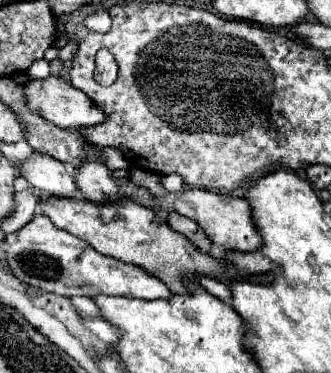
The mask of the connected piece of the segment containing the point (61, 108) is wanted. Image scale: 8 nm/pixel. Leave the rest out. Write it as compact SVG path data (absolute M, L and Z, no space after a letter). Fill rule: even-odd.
M49 77L49 79L33 79L25 83L25 95L27 95L27 105L33 113L45 117L53 125L61 129L83 129L83 127L93 127L101 125L105 121L105 113L101 113L101 107L85 93L75 89L73 85L65 83L61 77Z

